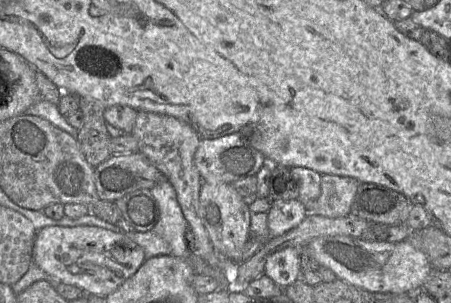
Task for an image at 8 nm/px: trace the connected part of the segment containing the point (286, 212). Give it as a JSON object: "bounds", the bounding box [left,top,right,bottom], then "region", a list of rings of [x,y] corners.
{"bounds":[267,199,308,238],"region":[[[299,199],[271,203],[267,218],[269,238],[281,236],[296,228],[307,215],[308,212]]]}

